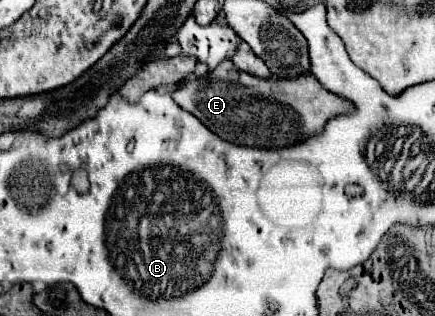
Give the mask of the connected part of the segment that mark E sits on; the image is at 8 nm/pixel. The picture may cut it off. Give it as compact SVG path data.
M224 60L220 66L216 66L214 70L210 70L200 78L190 74L180 84L180 88L172 92L172 98L180 108L196 116L208 130L212 130L222 140L254 148L282 148L298 142L300 138L320 134L324 130L324 124L332 116L348 112L352 108L350 102L338 98L336 94L326 92L310 74L296 78L256 78L252 74L240 72L230 60Z

